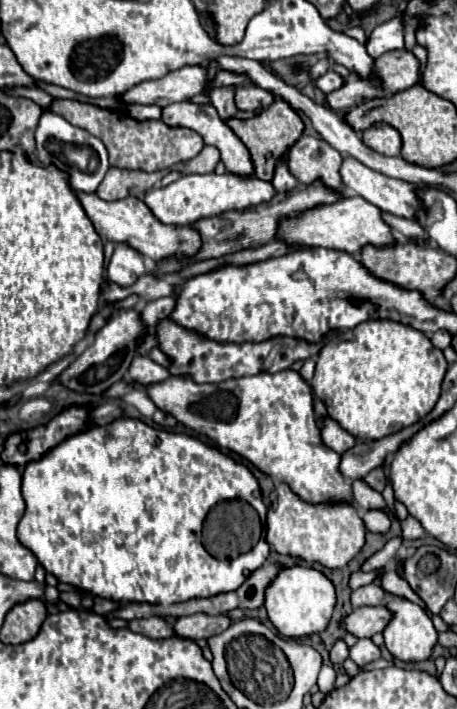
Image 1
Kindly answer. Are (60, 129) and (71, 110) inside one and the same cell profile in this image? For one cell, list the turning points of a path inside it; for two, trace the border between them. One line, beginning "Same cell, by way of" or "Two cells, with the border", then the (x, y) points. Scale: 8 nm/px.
Two cells, with the border (48, 110), (54, 112), (54, 114), (62, 115), (62, 118), (65, 118), (72, 126), (83, 128), (100, 140)

